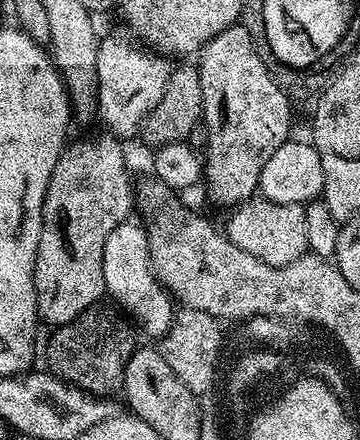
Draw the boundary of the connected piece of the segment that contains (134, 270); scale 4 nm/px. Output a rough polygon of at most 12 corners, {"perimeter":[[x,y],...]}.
{"perimeter":[[141,220],[104,243],[109,300],[155,339],[176,302],[154,275]]}

